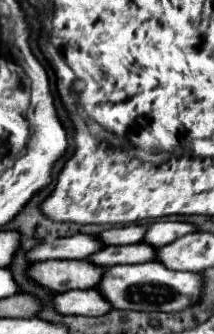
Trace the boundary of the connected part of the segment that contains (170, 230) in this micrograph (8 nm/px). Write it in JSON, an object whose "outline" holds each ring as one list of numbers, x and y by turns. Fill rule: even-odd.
{"outline":[[154,222,148,226,148,232,144,234,142,242,152,248,160,248,160,244,170,244,172,240,196,230,198,228,188,222]]}

